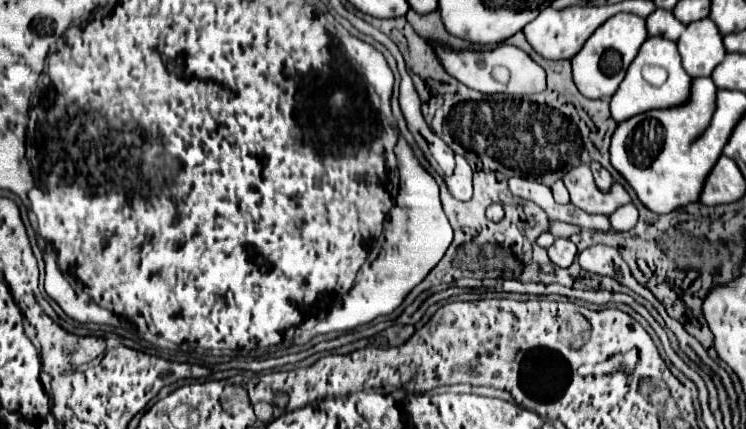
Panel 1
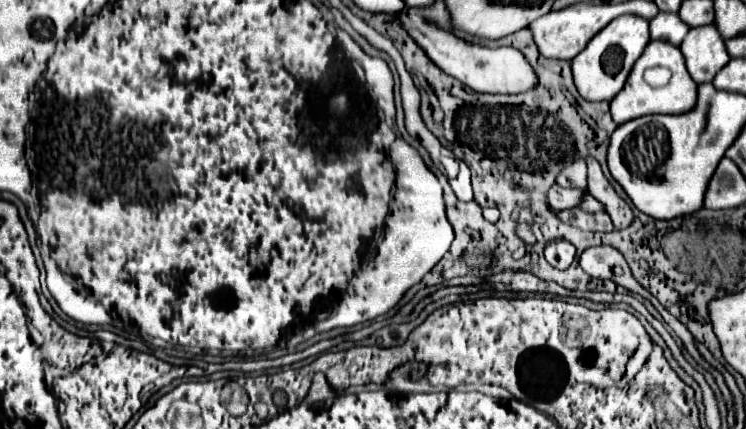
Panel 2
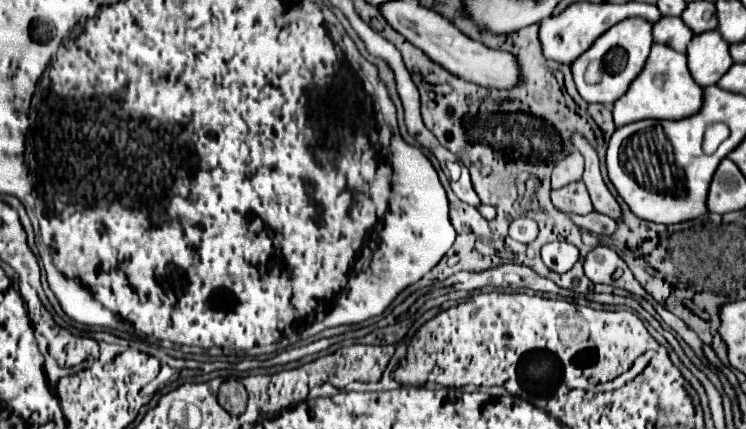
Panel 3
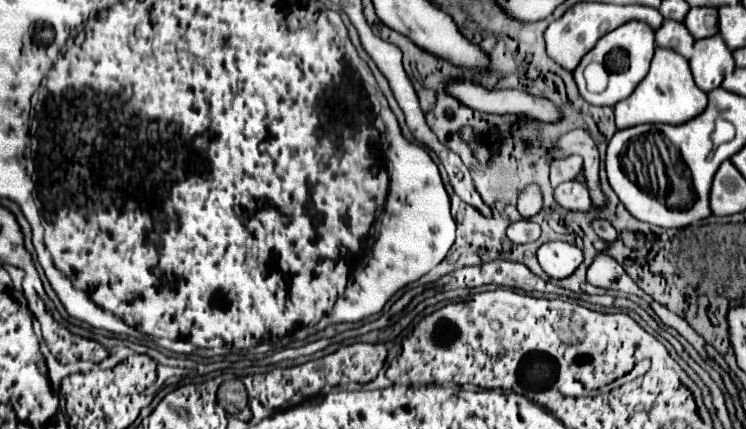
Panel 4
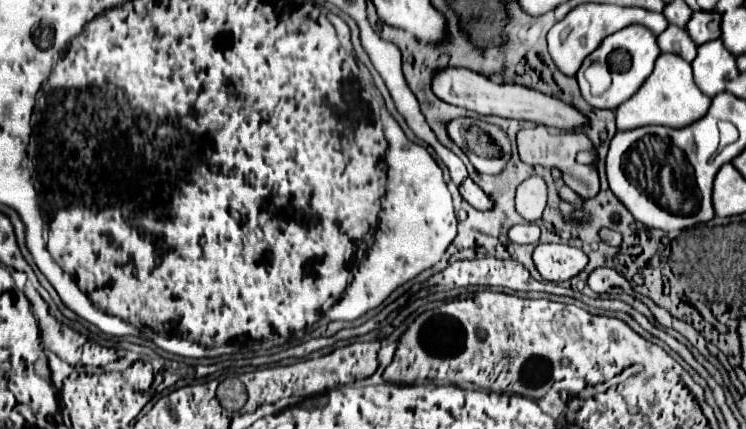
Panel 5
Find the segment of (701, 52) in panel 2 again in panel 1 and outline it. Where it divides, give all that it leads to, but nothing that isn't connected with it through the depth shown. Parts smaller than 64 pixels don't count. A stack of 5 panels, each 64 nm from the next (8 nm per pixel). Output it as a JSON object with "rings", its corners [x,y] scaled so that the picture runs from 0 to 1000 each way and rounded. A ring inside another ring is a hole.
{"rings":[[[936,47],[933,56],[920,61],[909,93],[909,117],[917,145],[917,163],[928,182],[952,177],[973,131],[968,79],[954,47]]]}

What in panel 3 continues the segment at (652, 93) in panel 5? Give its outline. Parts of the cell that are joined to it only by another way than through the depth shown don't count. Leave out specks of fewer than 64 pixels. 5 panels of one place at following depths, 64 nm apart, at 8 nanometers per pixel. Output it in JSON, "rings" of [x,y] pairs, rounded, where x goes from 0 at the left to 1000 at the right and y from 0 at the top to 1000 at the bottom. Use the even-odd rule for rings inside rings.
{"rings":[[[877,103],[874,121],[869,131],[869,149],[863,154],[863,168],[847,191],[847,205],[842,205],[842,224],[834,224],[823,242],[823,284],[826,294],[839,294],[845,284],[855,280],[914,280],[928,266],[933,266],[941,252],[941,205],[928,186],[922,154],[920,154],[920,131],[890,107],[890,103]],[[887,172],[890,196],[879,200],[877,182]]]}

